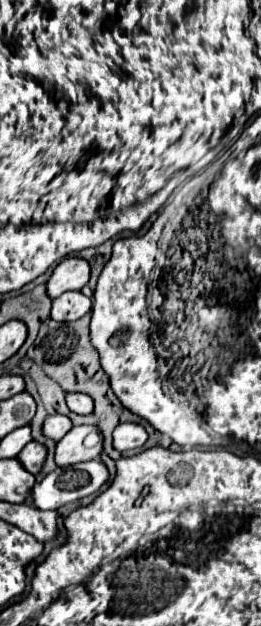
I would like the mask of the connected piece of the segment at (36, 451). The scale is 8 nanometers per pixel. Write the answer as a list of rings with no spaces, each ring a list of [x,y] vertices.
[[[30,441],[30,445],[26,445],[22,449],[22,453],[18,453],[16,459],[22,463],[22,467],[26,471],[30,471],[32,475],[38,475],[44,465],[44,459],[46,459],[46,449],[44,449],[44,445]]]

